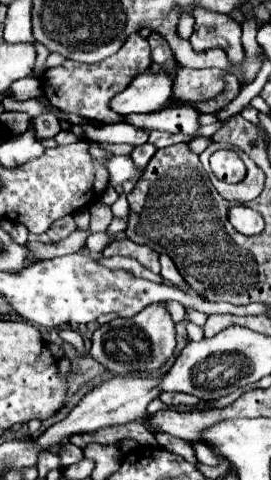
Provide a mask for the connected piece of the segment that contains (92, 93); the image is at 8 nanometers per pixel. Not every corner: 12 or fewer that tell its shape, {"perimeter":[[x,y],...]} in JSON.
{"perimeter":[[138,32],[99,63],[43,73],[51,105],[121,123],[109,101],[151,67]]}

